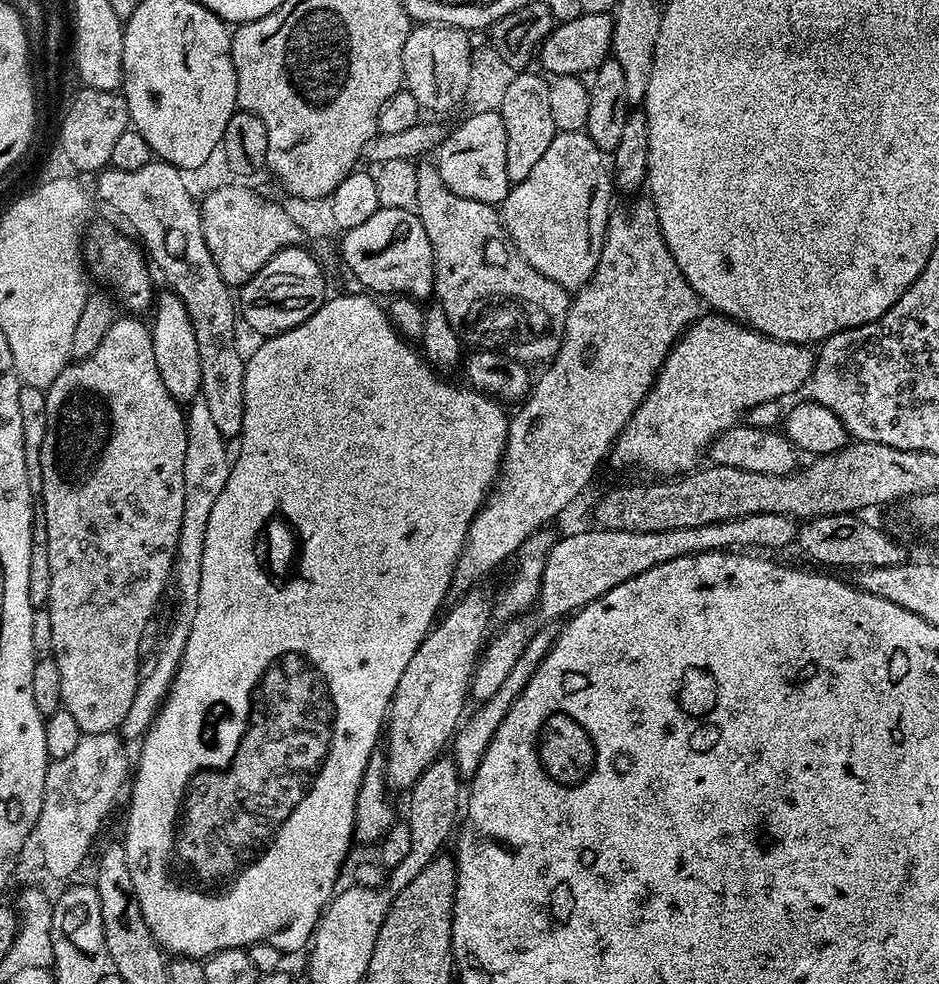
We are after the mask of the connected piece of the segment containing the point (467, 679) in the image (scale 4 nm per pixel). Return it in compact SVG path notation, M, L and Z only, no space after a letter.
M477 586L466 595L455 601L456 605L448 612L448 617L441 619L429 632L427 638L414 650L414 658L410 658L406 670L402 670L402 678L398 678L398 686L392 695L392 706L386 717L386 742L382 759L384 761L384 779L389 789L404 788L411 790L422 778L422 774L436 760L441 759L440 752L449 747L457 729L462 724L465 700L470 694L472 674L476 670L476 662L486 640L486 628L493 609L493 601L483 592L483 587Z

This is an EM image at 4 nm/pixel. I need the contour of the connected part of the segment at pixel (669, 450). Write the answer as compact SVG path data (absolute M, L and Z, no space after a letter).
M707 314L701 315L692 321L684 330L684 335L672 345L672 349L668 352L668 356L664 359L664 365L660 368L660 373L656 376L652 388L646 394L646 398L634 410L634 414L628 420L627 426L621 430L616 438L615 444L610 449L610 464L616 468L641 468L644 472L657 472L657 477L672 478L677 474L687 474L697 467L696 459L700 456L700 451L707 449L716 437L721 436L728 428L735 428L741 423L742 417L754 406L758 406L758 402L770 402L771 400L783 401L784 396L788 396L791 392L796 392L800 387L807 385L812 378L812 365L814 363L814 352L809 345L795 344L794 342L782 342L775 340L769 336L763 336L761 332L756 332L748 325L740 323L738 320L732 319L731 316L723 314Z

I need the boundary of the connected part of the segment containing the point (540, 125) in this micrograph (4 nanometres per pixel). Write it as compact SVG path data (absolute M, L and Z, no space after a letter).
M520 70L506 83L506 94L499 106L499 114L506 126L506 174L509 185L522 182L534 170L538 158L556 137L557 129L548 101L549 81L543 75L535 76L532 70Z

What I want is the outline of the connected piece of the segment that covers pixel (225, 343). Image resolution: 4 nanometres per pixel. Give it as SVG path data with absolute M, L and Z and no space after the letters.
M153 158L148 165L140 170L120 170L107 167L95 173L96 194L95 199L109 204L134 231L142 245L147 259L154 265L155 271L164 275L164 280L171 291L182 298L186 306L186 314L190 314L190 326L194 326L194 338L198 338L198 362L202 362L202 382L200 390L207 409L210 410L211 419L215 421L218 430L225 438L239 437L244 417L244 365L245 353L240 353L236 345L236 320L238 324L238 300L233 289L218 274L218 265L206 246L206 238L202 230L200 205L197 197L192 197L188 184L184 181L185 173L165 160Z

